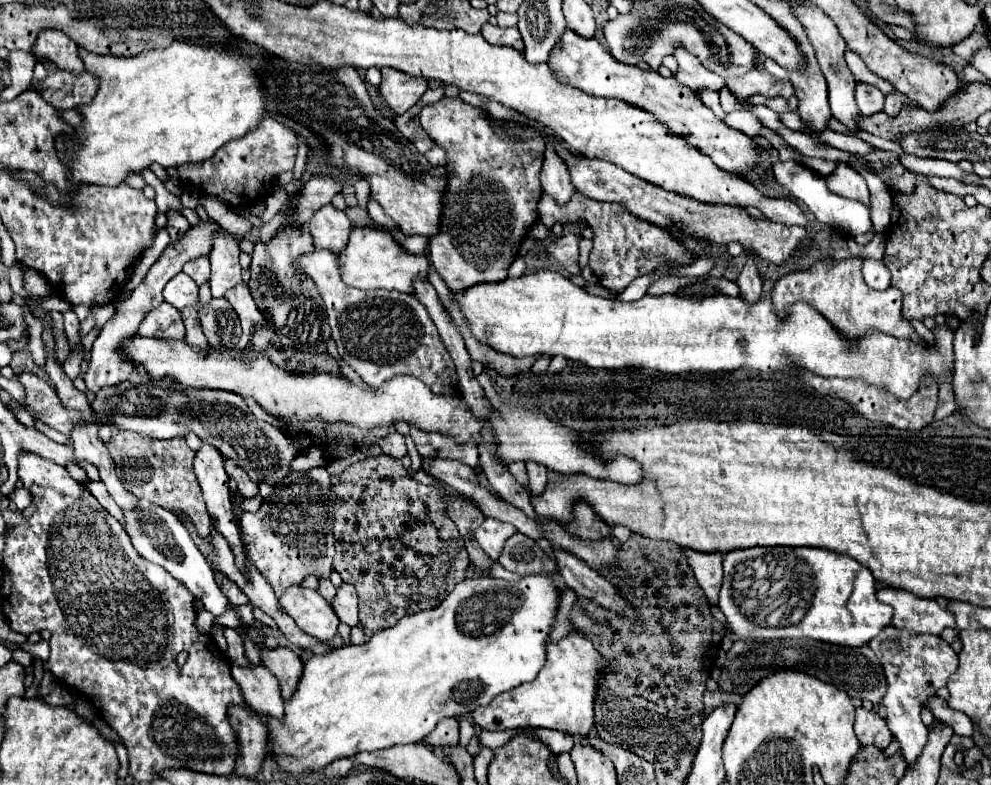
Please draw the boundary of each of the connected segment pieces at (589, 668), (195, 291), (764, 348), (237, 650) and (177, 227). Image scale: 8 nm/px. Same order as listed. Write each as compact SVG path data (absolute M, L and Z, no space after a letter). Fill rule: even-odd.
M569 633L557 643L547 643L547 661L539 677L519 687L519 693L501 693L487 707L473 711L473 721L487 731L505 731L519 727L545 727L571 735L589 735L593 727L593 703L599 683L599 669L607 659L595 653L591 641L581 633Z
M177 273L173 279L169 279L169 283L163 289L165 301L177 309L183 309L187 305L199 305L197 295L199 295L199 287L185 273Z
M537 271L523 277L507 277L499 283L477 283L471 289L453 293L453 301L459 305L463 319L471 325L471 335L491 349L511 355L563 355L573 361L583 361L593 369L625 369L641 367L649 373L683 375L689 371L735 371L735 369L757 369L757 371L783 371L785 367L803 367L821 377L851 377L873 385L887 385L887 389L899 399L907 399L919 387L919 379L925 375L943 377L953 371L953 329L947 325L937 327L935 347L921 347L907 339L887 337L885 333L867 333L859 341L847 341L835 331L835 327L805 303L791 305L791 313L785 321L777 319L769 299L761 299L755 305L745 303L739 297L711 295L701 301L683 299L677 295L651 297L645 295L633 303L621 303L615 299L593 297L585 289L573 285L567 277L557 271Z
M225 629L223 635L225 635L225 641L227 641L227 657L229 657L229 661L231 661L233 665L241 665L241 667L251 665L249 659L245 657L243 641L239 639L237 629Z
M169 209L167 211L167 231L171 235L171 241L177 241L179 237L183 237L183 233L187 233L187 227L191 227L187 223L187 219L177 211L177 209Z

